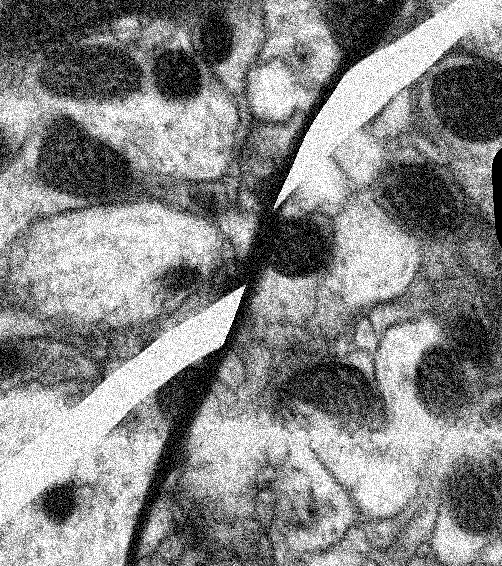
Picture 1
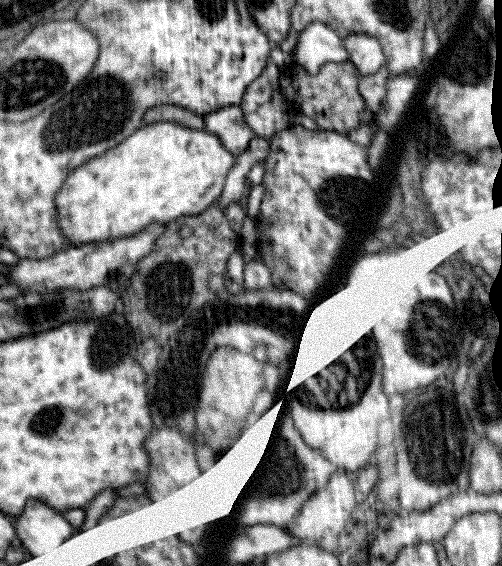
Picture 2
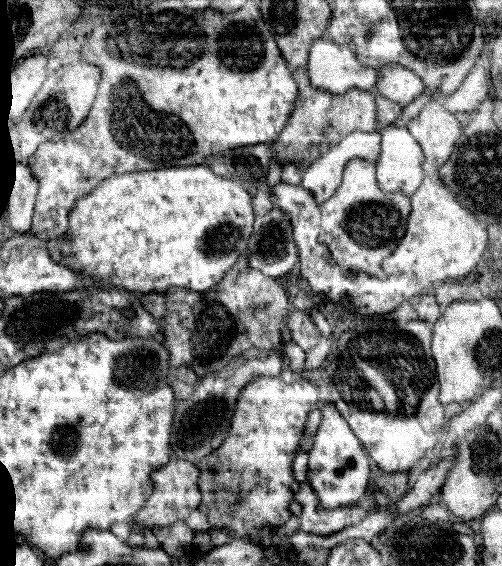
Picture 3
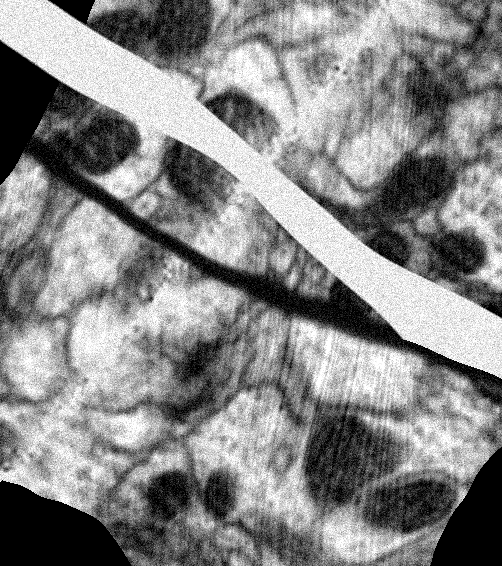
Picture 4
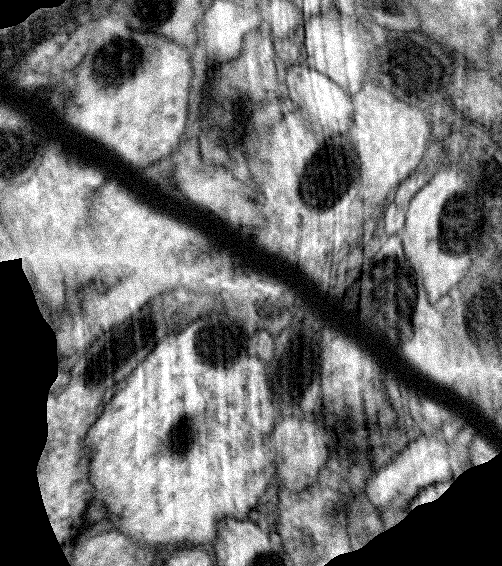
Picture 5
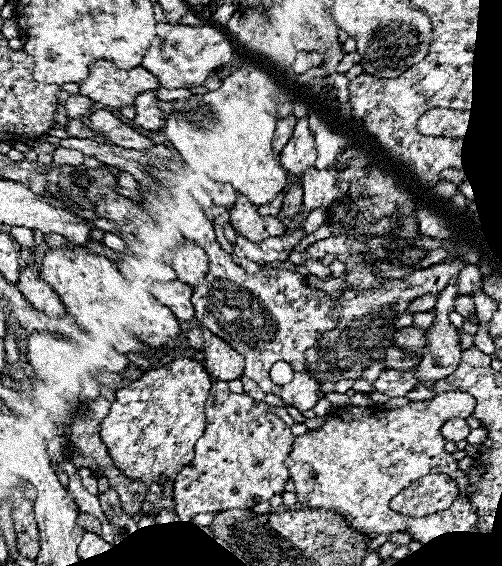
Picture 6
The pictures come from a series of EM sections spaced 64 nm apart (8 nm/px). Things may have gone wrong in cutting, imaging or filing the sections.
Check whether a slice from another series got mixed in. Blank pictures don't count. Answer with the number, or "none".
6

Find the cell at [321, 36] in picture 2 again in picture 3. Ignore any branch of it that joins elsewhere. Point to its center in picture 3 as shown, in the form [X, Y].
[334, 69]

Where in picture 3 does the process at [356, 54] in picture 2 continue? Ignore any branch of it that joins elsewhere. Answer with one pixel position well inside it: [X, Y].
[397, 84]

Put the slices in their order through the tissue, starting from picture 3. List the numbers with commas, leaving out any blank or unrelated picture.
3, 1, 5, 4, 2

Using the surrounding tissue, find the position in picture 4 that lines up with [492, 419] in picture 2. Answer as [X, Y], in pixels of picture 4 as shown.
[123, 18]

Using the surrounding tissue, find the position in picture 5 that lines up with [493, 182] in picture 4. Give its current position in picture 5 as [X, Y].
[248, 421]

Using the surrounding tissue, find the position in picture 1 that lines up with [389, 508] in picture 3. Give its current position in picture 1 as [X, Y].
[374, 557]

